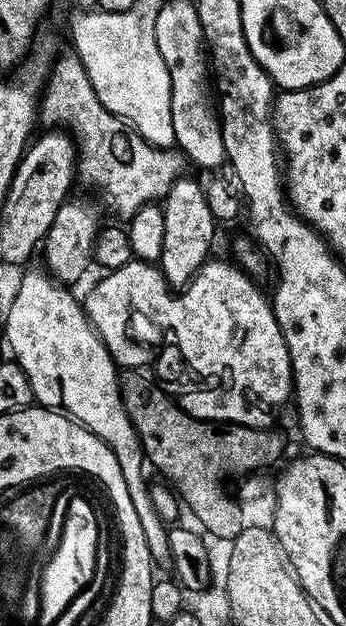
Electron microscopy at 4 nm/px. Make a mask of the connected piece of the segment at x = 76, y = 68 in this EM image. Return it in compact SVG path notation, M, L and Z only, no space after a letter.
M75 54L59 60L60 57L51 65L50 75L42 89L38 120L48 127L45 129L65 128L70 133L79 183L97 188L105 206L123 218L132 217L143 204L163 201L172 183L181 179L185 157L172 148L154 147L143 140L127 120L106 110L106 106L98 102L98 94L94 94L94 86Z

